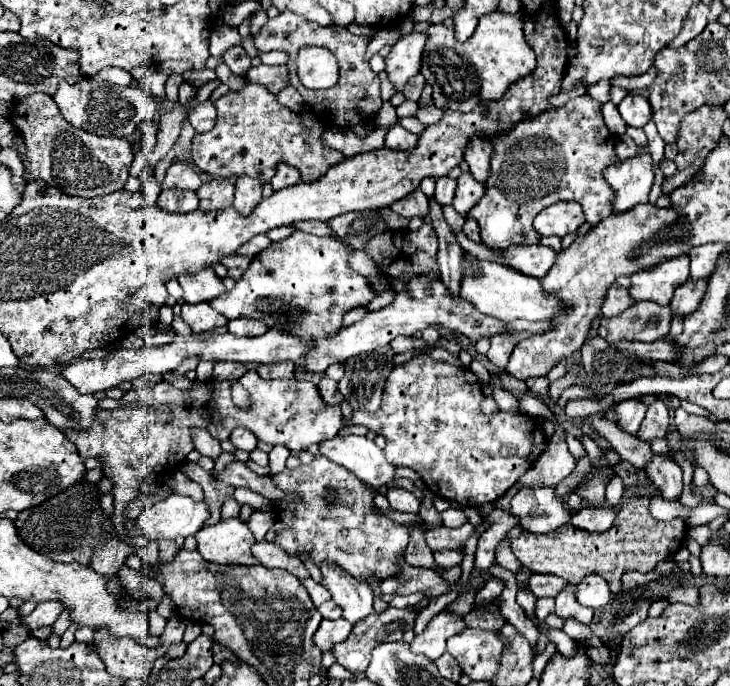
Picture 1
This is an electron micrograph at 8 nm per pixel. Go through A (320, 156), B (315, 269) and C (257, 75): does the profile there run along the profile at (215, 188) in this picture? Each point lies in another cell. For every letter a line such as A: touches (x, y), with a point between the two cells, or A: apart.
A: touches (226, 178)
B: apart
C: apart

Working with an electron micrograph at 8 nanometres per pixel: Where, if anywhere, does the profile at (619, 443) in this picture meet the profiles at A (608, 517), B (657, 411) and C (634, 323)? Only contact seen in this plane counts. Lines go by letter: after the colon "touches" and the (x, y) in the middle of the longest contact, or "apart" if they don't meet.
A: apart
B: touches (640, 440)
C: apart

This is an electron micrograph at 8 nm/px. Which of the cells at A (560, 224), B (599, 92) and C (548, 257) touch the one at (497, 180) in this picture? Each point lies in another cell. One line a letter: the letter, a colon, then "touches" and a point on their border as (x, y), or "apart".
A: touches (555, 203)
B: touches (594, 99)
C: touches (515, 244)

